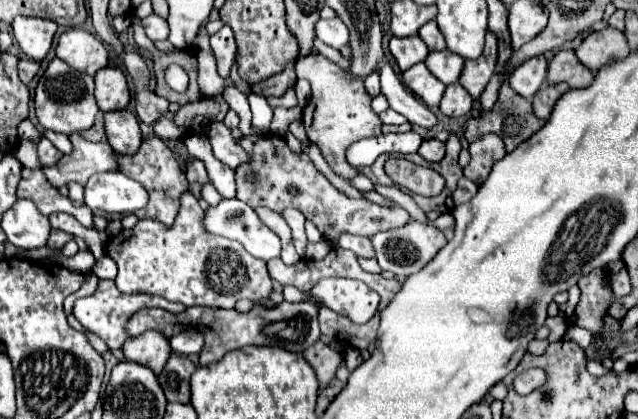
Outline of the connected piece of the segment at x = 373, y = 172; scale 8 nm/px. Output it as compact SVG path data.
M310 54L302 60L298 60L296 62L296 74L300 78L306 78L312 86L312 98L302 112L302 124L306 128L308 140L320 148L320 152L326 158L326 162L330 164L330 168L336 174L340 174L342 178L354 178L356 174L364 174L374 184L392 186L392 180L384 172L384 162L390 158L388 154L378 156L374 164L358 170L354 166L350 166L346 160L346 150L352 142L368 138L368 136L378 136L380 128L382 128L378 114L374 114L370 108L372 98L364 90L364 80L362 78L350 78L338 64L330 62L322 54Z

